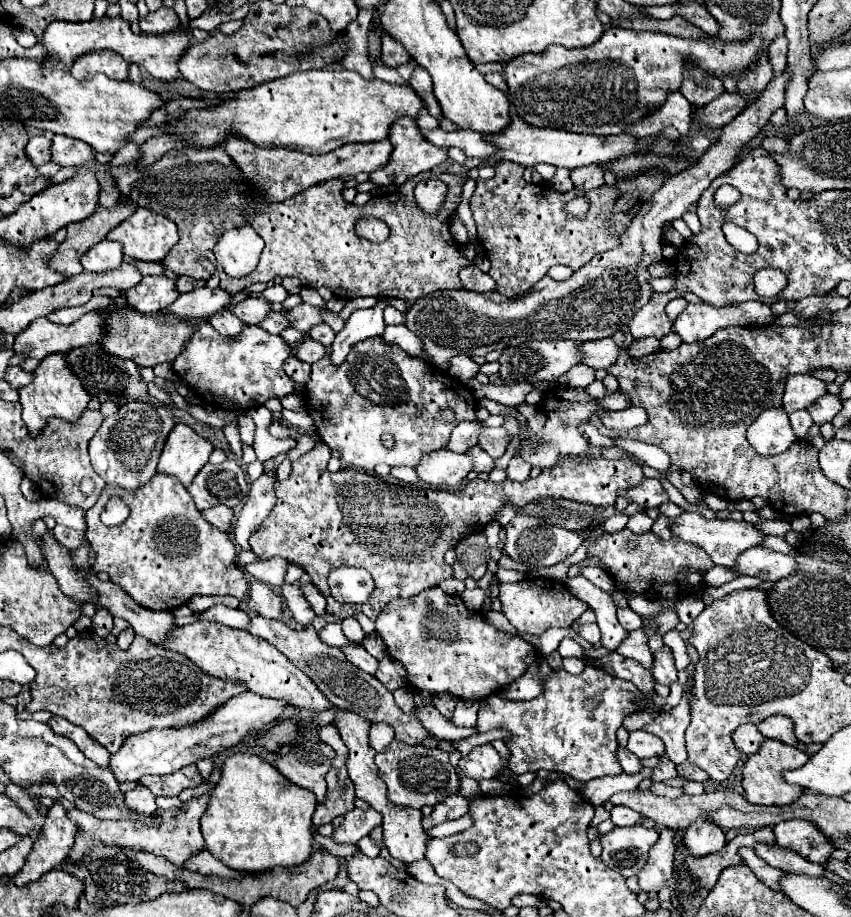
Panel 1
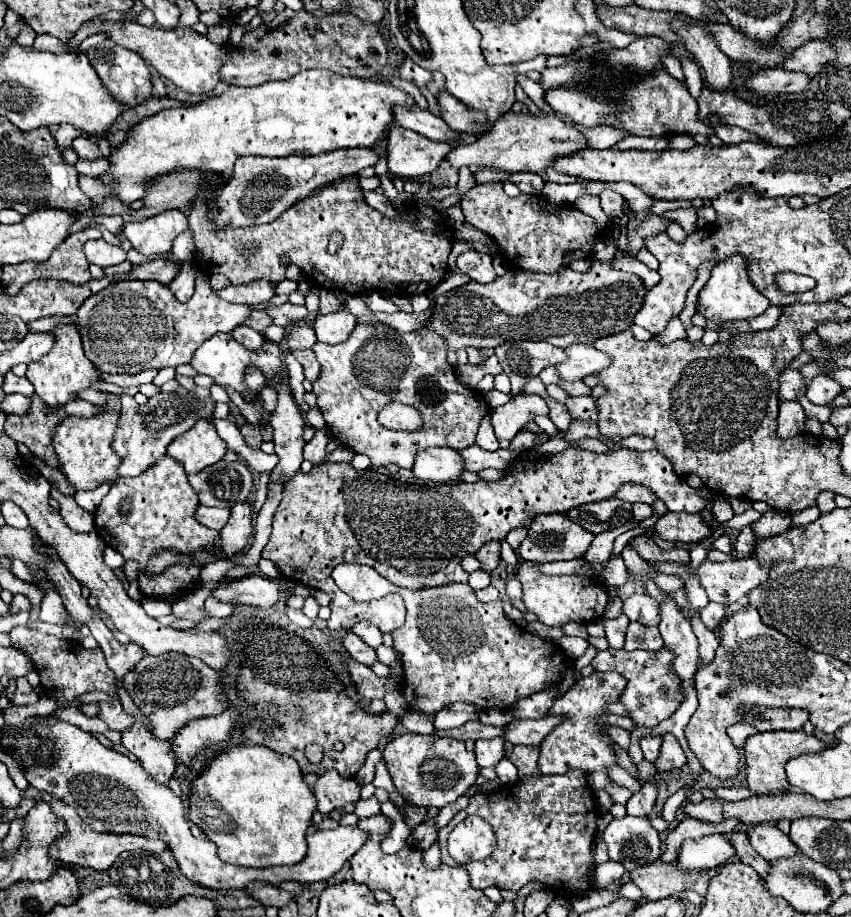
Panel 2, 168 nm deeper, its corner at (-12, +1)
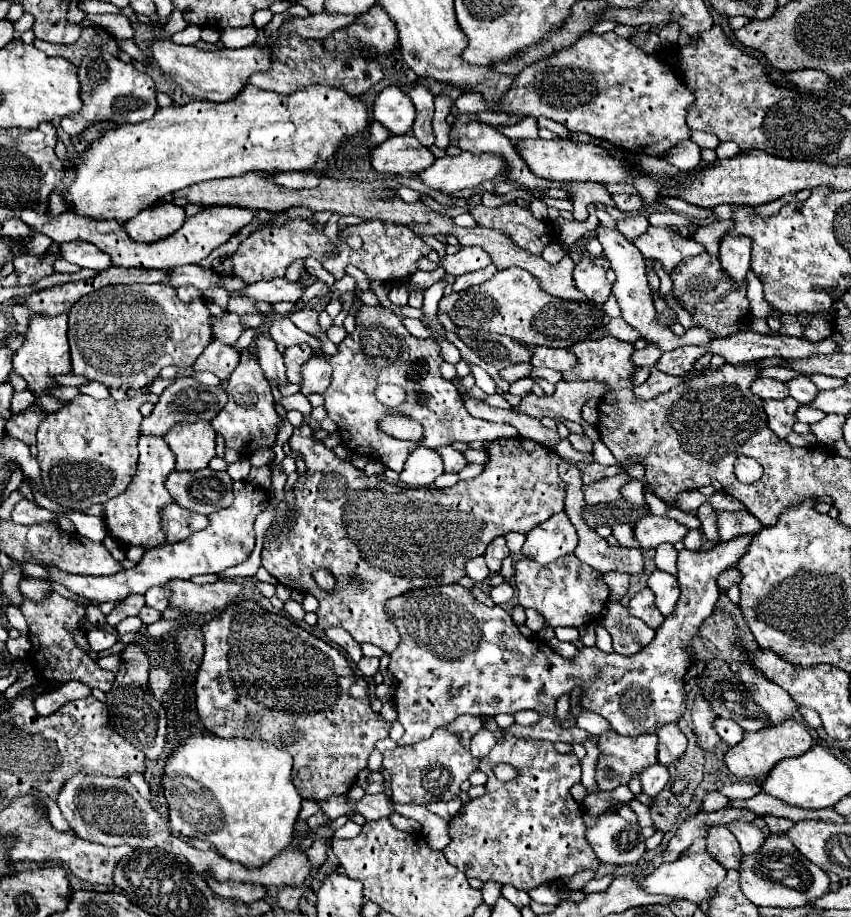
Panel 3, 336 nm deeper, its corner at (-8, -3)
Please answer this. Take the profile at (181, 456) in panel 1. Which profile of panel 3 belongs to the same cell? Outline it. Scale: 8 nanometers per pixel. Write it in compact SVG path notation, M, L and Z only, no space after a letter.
M178 423L164 441L176 455L176 471L198 471L208 467L214 451L216 433L210 423Z

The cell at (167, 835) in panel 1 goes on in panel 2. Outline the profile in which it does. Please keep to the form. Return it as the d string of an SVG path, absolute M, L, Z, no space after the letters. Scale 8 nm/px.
M28 787L24 791L26 799L42 799L44 803L50 803L54 815L62 817L66 823L66 833L62 837L58 837L52 845L50 845L50 857L54 861L62 861L66 865L80 865L80 867L90 867L96 871L106 871L112 867L112 863L118 859L118 855L124 851L150 851L150 853L160 853L164 849L168 849L166 843L162 841L154 841L154 839L146 839L146 837L138 837L138 835L112 835L112 833L96 833L92 827L88 827L72 807L68 807L64 801L48 795L48 793L40 793L34 787Z

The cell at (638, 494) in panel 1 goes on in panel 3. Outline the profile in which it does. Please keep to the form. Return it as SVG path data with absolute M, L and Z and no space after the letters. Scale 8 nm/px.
M628 473L616 475L612 479L602 479L600 483L592 483L592 487L584 487L584 499L588 505L598 505L598 503L612 503L622 499L622 487L630 483L632 477Z

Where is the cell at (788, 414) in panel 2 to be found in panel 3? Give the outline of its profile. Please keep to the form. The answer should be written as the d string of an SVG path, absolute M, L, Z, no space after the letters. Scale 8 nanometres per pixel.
M786 397L782 401L764 401L764 411L768 415L768 427L780 437L788 437L792 433L792 425L796 423L796 409L800 403L794 397Z

